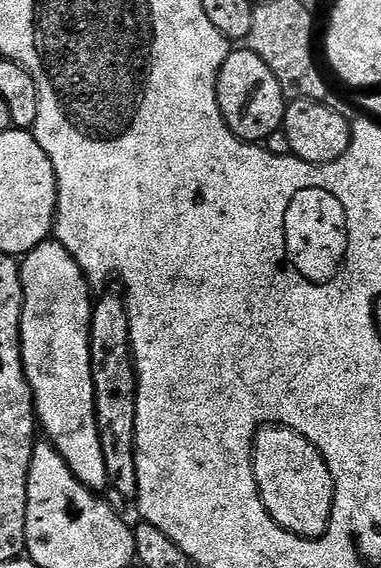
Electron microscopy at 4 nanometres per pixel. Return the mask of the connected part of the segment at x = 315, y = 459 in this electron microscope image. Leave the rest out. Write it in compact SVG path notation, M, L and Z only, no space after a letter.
M288 428L276 431L270 438L270 454L284 456L274 462L274 472L258 474L255 481L262 504L271 518L287 532L303 539L321 539L329 528L334 508L335 480L322 452L299 432Z

